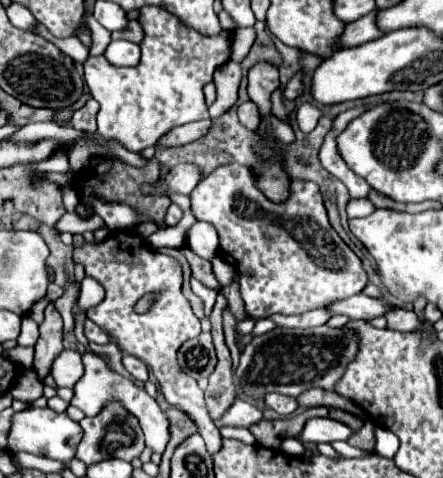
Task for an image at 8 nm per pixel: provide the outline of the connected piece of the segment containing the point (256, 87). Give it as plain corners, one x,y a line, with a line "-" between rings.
260,61
248,71
248,95
258,105
260,115
270,113
270,93
278,85
278,69
268,61

